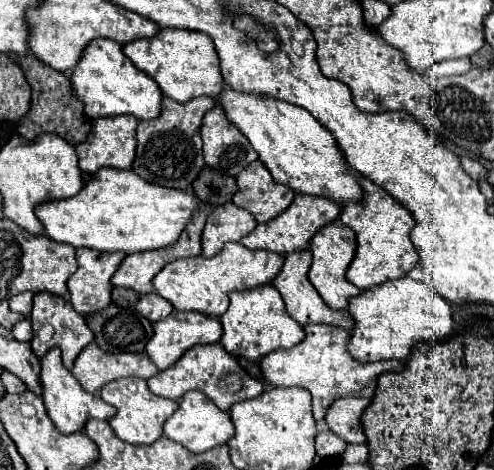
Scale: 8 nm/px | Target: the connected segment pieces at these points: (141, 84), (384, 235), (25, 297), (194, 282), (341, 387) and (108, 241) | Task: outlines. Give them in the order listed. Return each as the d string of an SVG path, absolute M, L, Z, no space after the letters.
M92 40L84 48L80 62L74 66L70 84L72 96L84 104L84 114L92 120L118 114L132 114L138 120L152 120L158 116L162 102L162 92L158 84L130 62L122 54L122 46L114 40Z
M358 172L356 176L364 192L362 200L344 202L340 214L340 220L356 232L356 240L358 240L358 250L354 260L350 262L346 278L350 278L350 282L356 284L360 290L368 290L388 280L404 278L418 264L418 252L410 240L410 232L416 220L400 202L396 202L396 198L386 194L386 190L378 188L374 182L370 182L366 176Z
M34 292L16 294L14 298L10 298L10 308L12 308L14 312L20 312L20 314L28 316L28 312L32 310L32 298L34 298Z
M230 242L222 248L220 254L212 258L194 256L194 258L180 258L170 262L154 276L152 284L154 284L154 292L164 300L168 300L174 306L174 310L194 310L218 318L226 312L228 292L246 290L272 282L278 270L282 268L282 262L284 256L276 252L250 250L250 248L246 250L246 246L242 246L240 242Z
M306 324L304 334L306 338L300 344L292 346L290 350L282 348L266 354L260 360L260 370L262 370L262 378L272 386L306 388L312 394L312 412L316 422L322 422L330 404L342 396L372 398L376 388L376 378L382 372L402 370L404 366L400 360L380 360L380 362L364 364L350 358L350 354L346 352L346 342L350 334L330 324Z
M100 168L84 182L84 188L76 196L36 206L36 216L42 222L46 236L58 244L130 254L174 244L190 222L192 212L200 206L202 202L188 192L154 186L132 170Z

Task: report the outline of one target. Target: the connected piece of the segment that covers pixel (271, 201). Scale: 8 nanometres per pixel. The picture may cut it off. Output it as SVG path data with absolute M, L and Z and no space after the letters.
M254 160L248 164L236 178L238 192L234 194L234 204L246 208L258 222L268 222L284 212L292 198L294 190L284 184L276 184L268 168Z

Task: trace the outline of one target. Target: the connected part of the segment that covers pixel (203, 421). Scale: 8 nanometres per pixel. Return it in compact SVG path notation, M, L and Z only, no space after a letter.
M188 392L186 396L182 396L178 410L164 424L164 436L182 444L190 452L208 452L220 444L226 444L232 434L234 434L234 424L228 412L214 406L214 402L206 398L206 394L202 392Z

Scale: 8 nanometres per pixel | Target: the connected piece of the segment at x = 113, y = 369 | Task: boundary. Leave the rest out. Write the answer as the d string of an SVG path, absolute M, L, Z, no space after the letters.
M90 342L76 358L72 374L76 380L88 390L98 394L100 388L112 380L124 376L138 376L138 378L152 378L158 374L158 368L148 358L146 352L104 352L98 348L96 342Z

